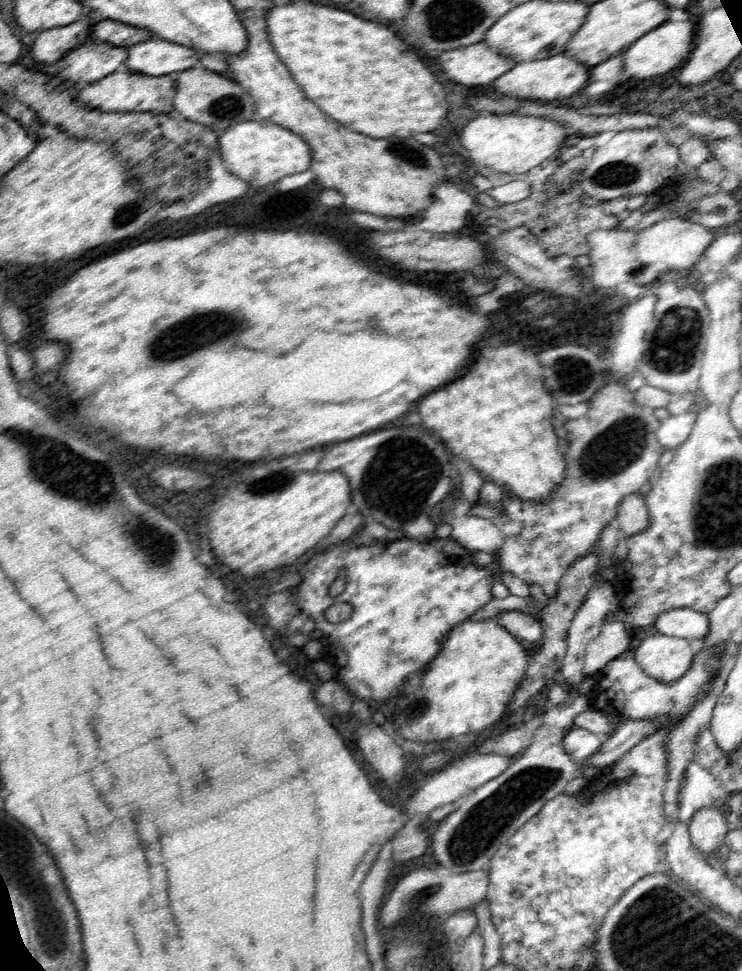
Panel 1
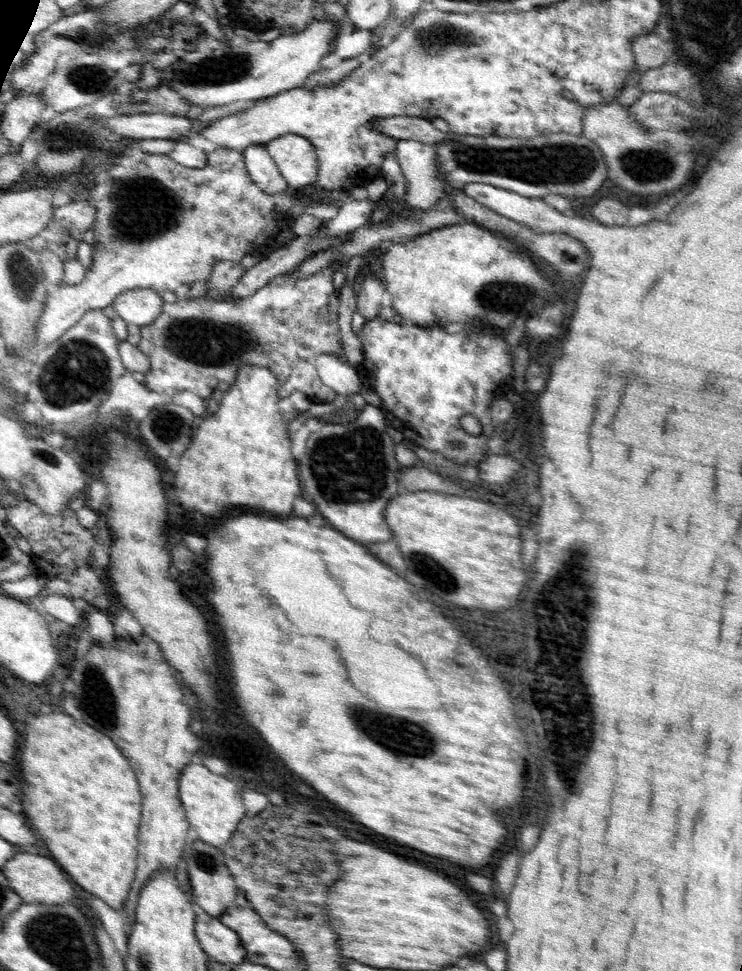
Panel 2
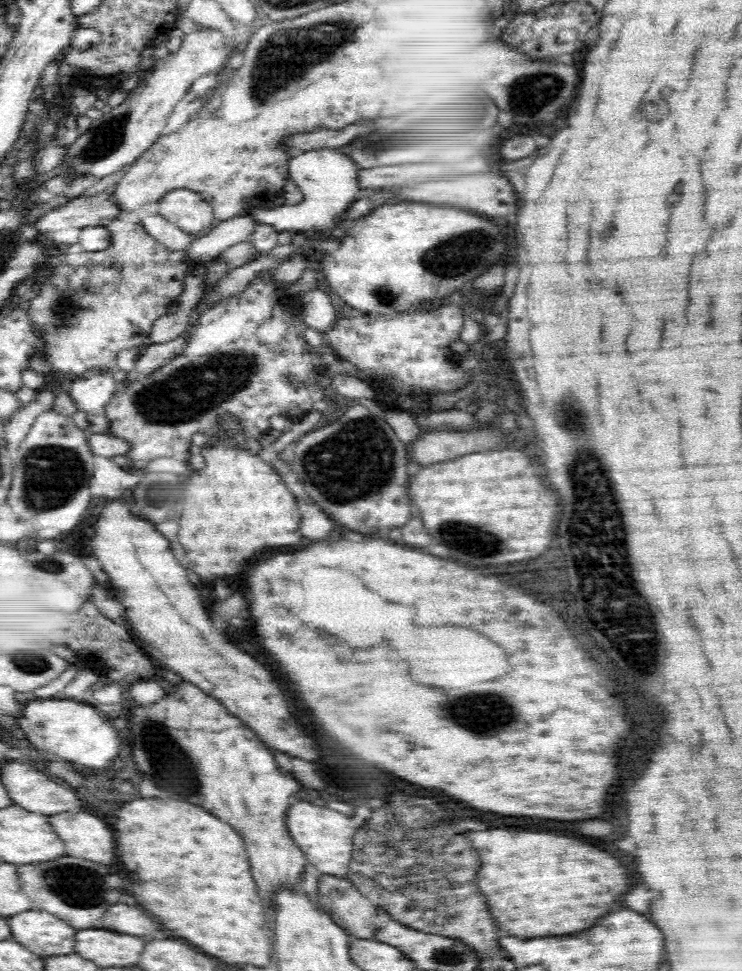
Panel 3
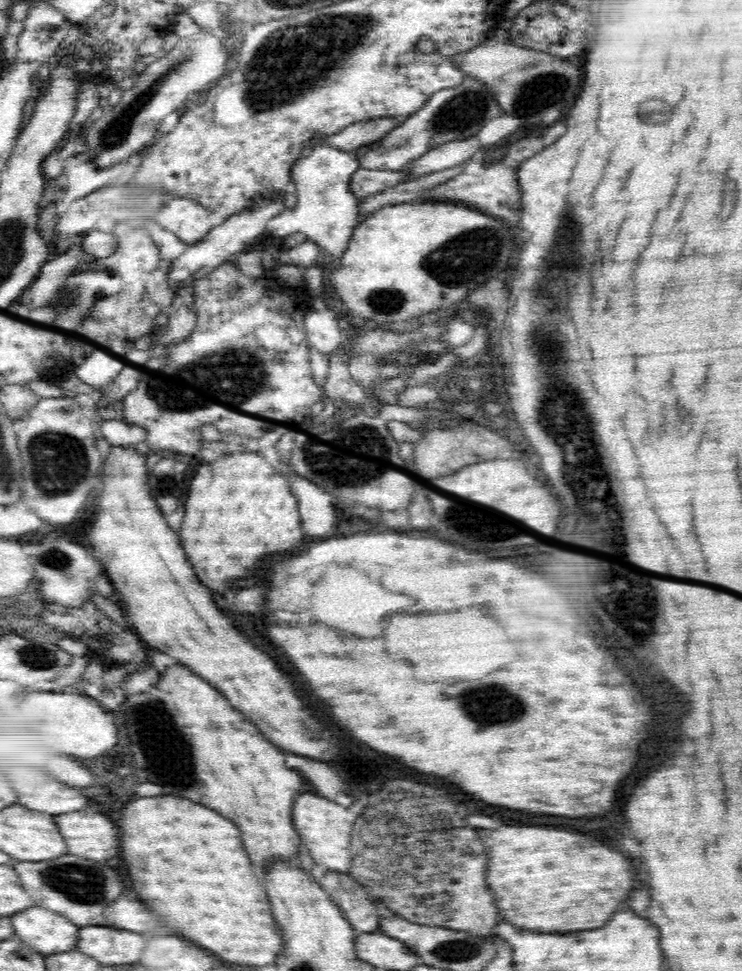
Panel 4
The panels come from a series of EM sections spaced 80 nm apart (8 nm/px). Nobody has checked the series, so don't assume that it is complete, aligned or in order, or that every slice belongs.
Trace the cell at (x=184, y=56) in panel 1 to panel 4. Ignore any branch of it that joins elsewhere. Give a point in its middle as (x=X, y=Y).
(x=393, y=954)

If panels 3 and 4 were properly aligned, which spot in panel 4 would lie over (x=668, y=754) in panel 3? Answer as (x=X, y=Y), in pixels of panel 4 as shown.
(x=670, y=749)

